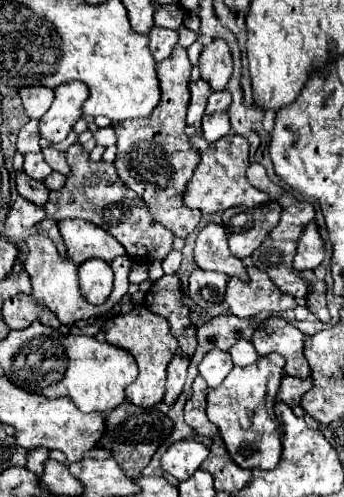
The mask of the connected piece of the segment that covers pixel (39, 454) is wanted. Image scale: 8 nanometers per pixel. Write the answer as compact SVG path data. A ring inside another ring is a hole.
M43 447L29 451L29 457L27 457L27 469L39 475L39 471L43 469L43 463L45 463L47 457L49 457L49 455L47 455L47 449L43 449Z

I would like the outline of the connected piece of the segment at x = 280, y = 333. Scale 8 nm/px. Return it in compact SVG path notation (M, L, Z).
M279 317L265 319L253 333L251 343L263 357L271 351L287 359L285 373L293 377L309 377L309 365L303 357L303 333Z

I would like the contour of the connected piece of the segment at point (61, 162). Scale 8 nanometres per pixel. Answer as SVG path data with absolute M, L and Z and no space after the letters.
M47 147L47 149L43 149L43 157L47 159L47 163L49 163L49 167L51 167L53 171L59 171L59 173L63 173L63 175L69 173L69 165L67 165L67 161L65 161L65 153L59 153L59 151L55 151L53 147Z

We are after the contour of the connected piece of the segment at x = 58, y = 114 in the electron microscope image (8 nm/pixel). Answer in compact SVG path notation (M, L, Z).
M63 83L63 87L57 87L51 109L39 119L41 137L49 143L63 141L81 117L81 105L87 95L89 91L83 83Z

